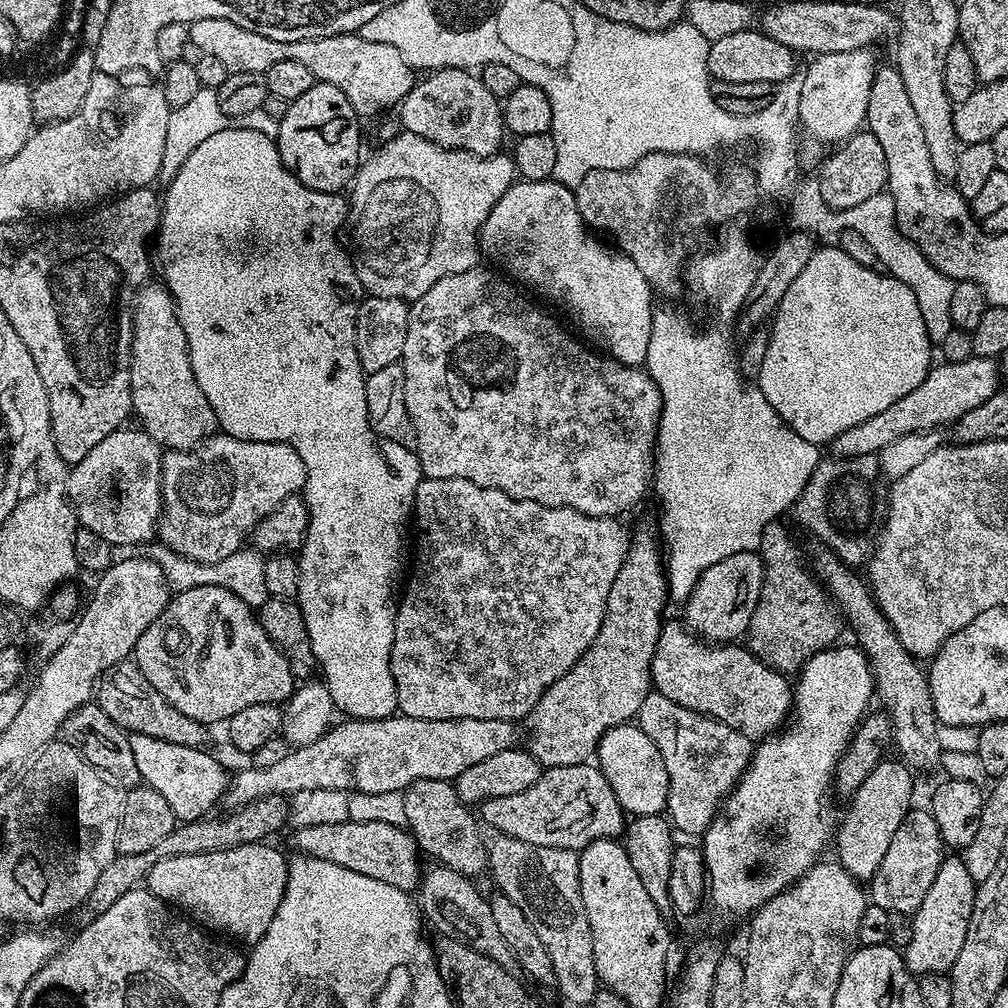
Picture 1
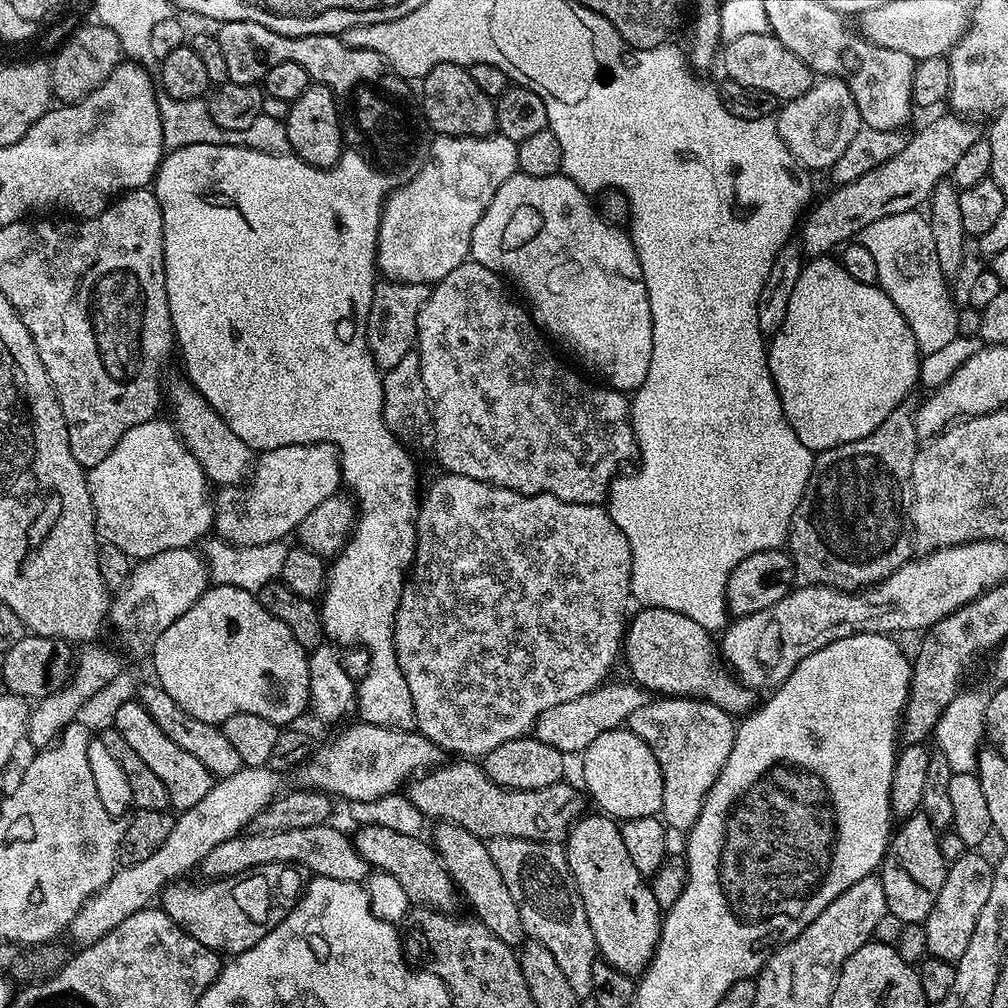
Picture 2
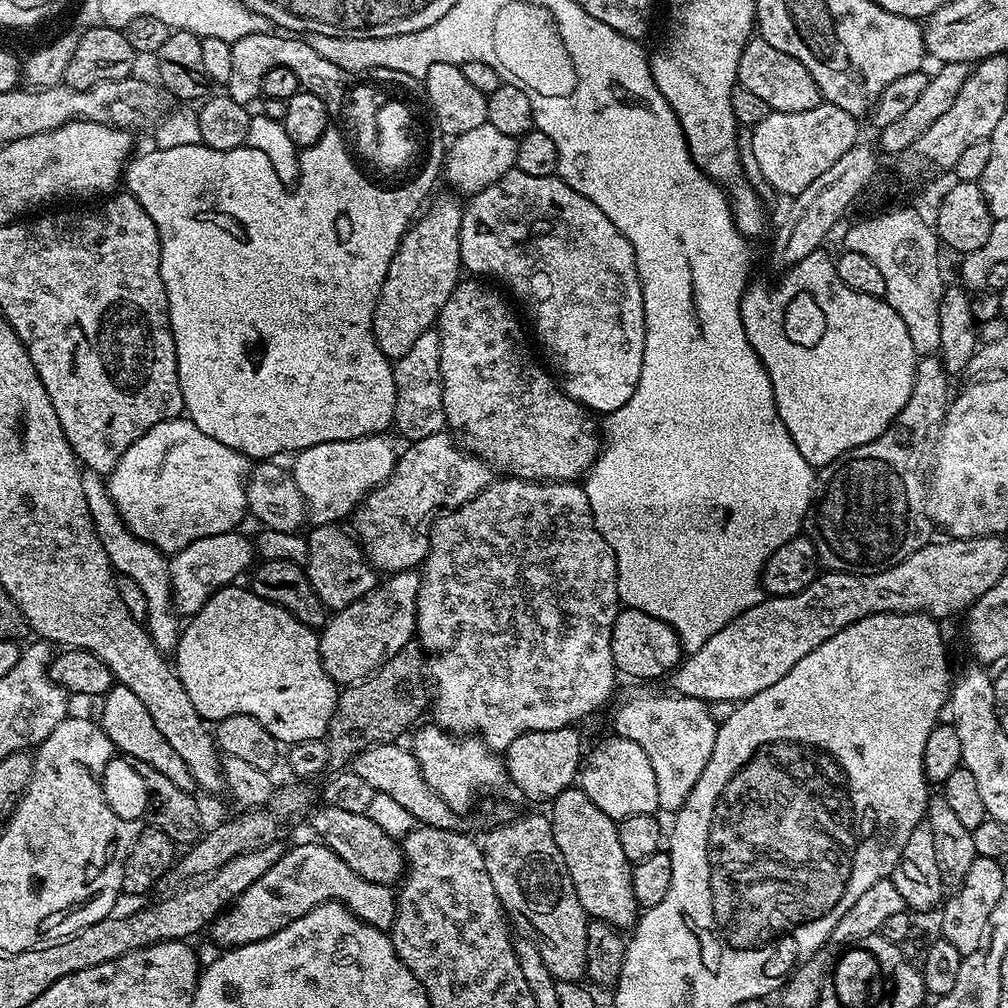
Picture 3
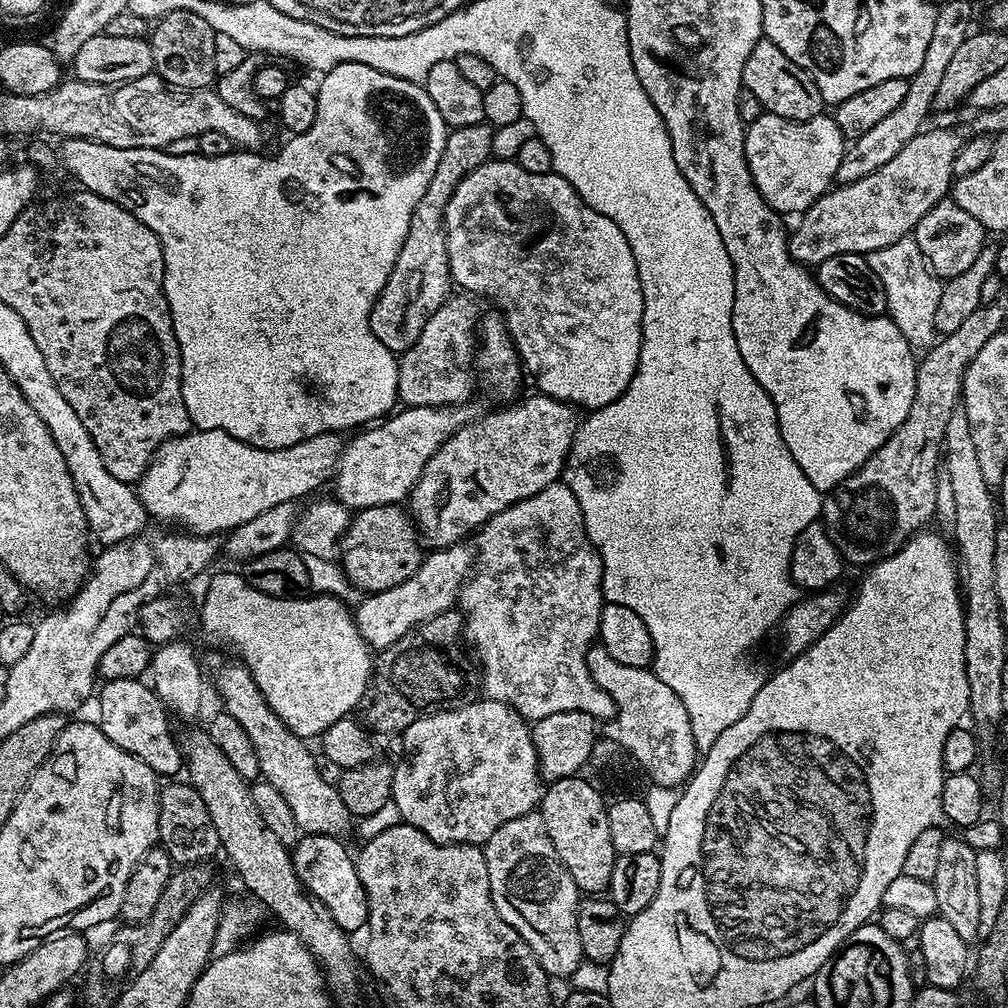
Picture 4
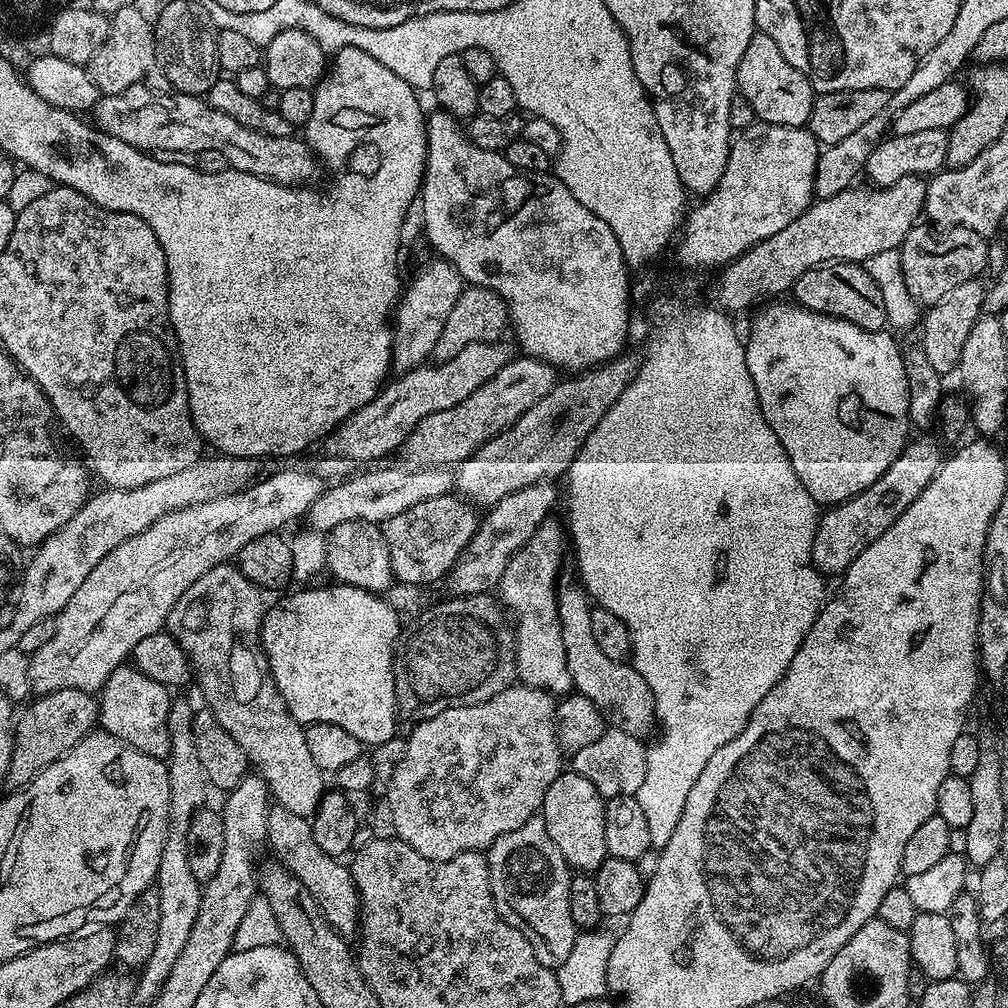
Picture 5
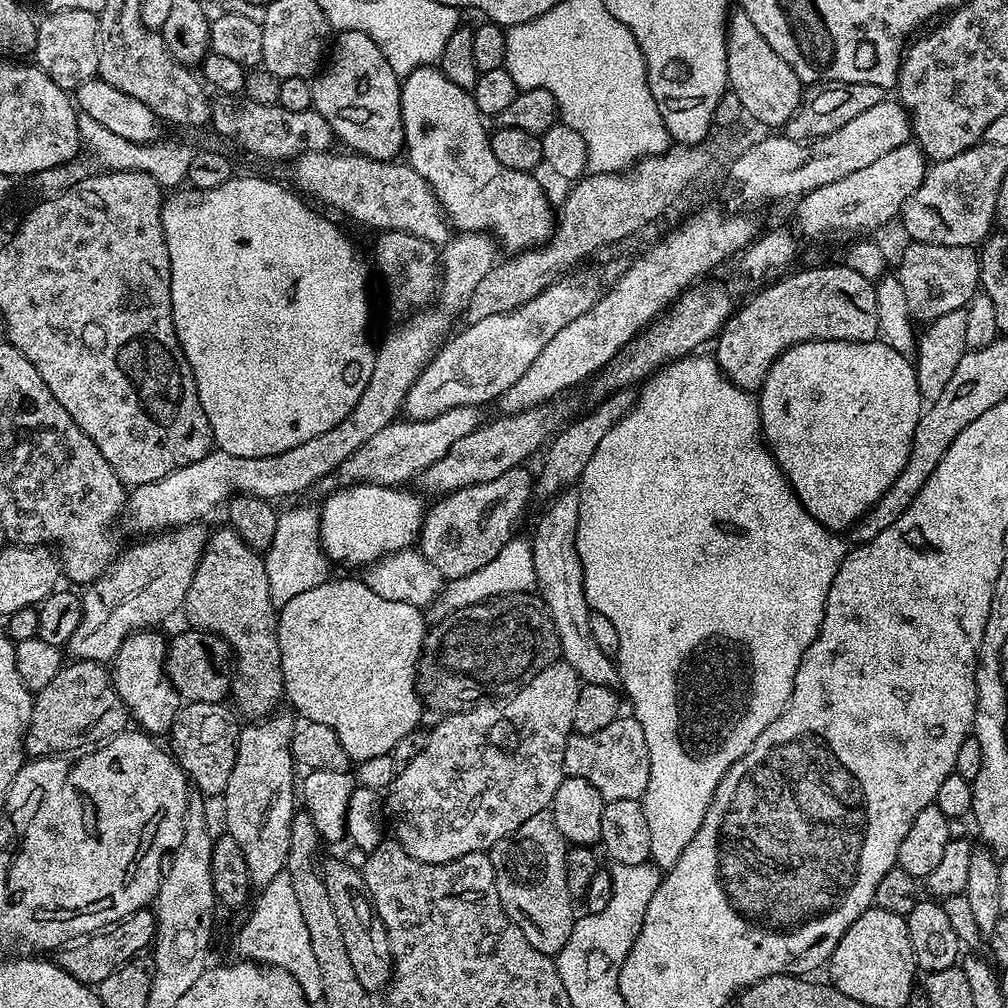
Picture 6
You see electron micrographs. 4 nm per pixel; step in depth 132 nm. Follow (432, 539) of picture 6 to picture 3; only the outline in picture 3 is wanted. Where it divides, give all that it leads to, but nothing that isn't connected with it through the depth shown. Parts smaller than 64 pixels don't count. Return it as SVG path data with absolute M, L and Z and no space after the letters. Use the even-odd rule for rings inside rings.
M339 523L318 524L309 527L306 532L308 549L302 567L310 578L310 586L314 586L314 594L318 594L328 610L339 610L358 602L373 591L378 583L377 569L369 563L355 535L349 529L347 532L340 527L344 526Z

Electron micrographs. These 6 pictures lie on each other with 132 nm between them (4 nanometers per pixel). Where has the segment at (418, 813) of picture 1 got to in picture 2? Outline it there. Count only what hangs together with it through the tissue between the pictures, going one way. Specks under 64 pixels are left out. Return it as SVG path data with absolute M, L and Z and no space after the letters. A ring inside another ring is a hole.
M440 822L435 825L436 833L430 836L436 853L440 855L440 861L444 863L444 869L452 875L456 883L459 895L468 899L472 907L471 915L494 934L494 938L502 938L502 942L513 946L523 945L526 939L522 914L518 914L518 902L514 902L514 894L510 894L510 886L502 878L502 870L494 866L494 858L490 858L490 850L487 843L479 836L470 834L470 830L464 830L460 824Z

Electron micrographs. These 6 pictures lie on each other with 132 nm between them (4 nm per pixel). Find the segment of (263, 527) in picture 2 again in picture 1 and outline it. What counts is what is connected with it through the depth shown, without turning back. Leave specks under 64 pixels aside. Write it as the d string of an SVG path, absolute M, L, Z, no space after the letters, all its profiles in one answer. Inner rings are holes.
M216 434L205 440L204 443L198 445L197 448L191 448L185 452L165 451L160 462L160 481L162 482L162 502L164 503L164 507L160 510L158 540L164 543L161 545L163 545L167 551L182 554L194 562L202 562L203 564L222 562L227 556L232 556L234 553L240 551L241 548L245 547L246 541L252 535L252 531L256 529L256 524L262 522L262 518L266 518L266 514L270 514L286 498L297 495L297 493L303 489L305 478L306 466L302 466L302 458L298 458L295 450L285 444L239 440L233 436Z

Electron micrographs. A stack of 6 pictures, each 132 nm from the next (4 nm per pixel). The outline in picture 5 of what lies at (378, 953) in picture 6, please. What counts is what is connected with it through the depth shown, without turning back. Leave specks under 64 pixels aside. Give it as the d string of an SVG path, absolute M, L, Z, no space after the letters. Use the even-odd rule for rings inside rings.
M273 803L269 807L266 828L266 844L269 849L272 847L276 855L273 857L283 864L290 875L298 878L298 882L302 882L306 891L319 902L324 920L334 926L338 935L355 937L360 931L360 895L356 892L351 867L347 863L339 864L340 860L335 855L322 850L315 842L309 817L293 814L291 810L286 810L286 806Z

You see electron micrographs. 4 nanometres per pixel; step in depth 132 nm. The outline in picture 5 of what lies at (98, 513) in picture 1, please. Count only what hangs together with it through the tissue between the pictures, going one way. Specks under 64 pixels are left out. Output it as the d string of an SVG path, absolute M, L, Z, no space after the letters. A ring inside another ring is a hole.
M478 340L458 350L454 358L412 368L409 372L400 372L397 380L389 379L381 387L379 396L366 402L366 406L354 410L350 418L346 418L333 432L328 433L327 455L345 462L353 460L356 464L362 464L370 460L380 460L383 456L390 455L395 448L396 451L403 449L405 440L414 430L414 426L422 422L422 418L438 414L438 410L450 410L458 406L458 402L470 398L470 394L474 394L478 386L494 378L494 374L498 374L498 370L502 370L502 366L506 366L513 356L514 352L504 342Z

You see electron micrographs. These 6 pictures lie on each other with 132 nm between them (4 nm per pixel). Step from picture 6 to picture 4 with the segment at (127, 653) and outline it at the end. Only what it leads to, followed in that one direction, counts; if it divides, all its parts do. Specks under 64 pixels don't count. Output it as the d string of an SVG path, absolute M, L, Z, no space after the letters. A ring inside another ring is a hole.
M143 679L109 680L103 687L98 692L98 700L100 696L98 723L102 734L106 734L106 738L110 738L114 746L126 750L126 754L134 754L134 758L146 762L146 766L150 766L150 770L154 770L157 777L175 777L172 775L179 768L181 771L185 767L185 762L180 755L177 737L175 735L172 737L172 728L168 725L170 713L165 704Z

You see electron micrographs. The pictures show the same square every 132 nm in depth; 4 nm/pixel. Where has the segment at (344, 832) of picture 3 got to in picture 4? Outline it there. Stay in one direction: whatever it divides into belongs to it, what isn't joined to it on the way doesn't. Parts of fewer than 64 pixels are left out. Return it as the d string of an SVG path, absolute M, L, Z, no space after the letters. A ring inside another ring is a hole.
M239 662L226 665L216 676L216 688L224 699L223 711L231 714L238 726L246 730L254 746L254 754L258 754L263 783L274 786L274 790L286 798L301 833L343 837L343 832L353 827L354 817L342 802L337 785L328 784L322 774L318 774L316 756L304 745L307 744L305 737L294 734L282 722L282 718L270 710L250 670Z

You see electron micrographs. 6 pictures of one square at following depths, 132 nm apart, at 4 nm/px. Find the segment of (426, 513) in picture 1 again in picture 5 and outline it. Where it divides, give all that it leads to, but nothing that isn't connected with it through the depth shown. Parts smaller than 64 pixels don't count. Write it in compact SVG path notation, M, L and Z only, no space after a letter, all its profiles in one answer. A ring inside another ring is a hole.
M556 518L544 520L542 526L538 526L538 530L530 538L530 542L526 542L526 546L522 546L522 550L514 554L498 585L498 599L514 621L516 675L519 683L529 684L532 688L540 688L543 692L553 694L568 694L573 691L570 666L566 662L566 646L562 644L562 626L556 601L558 595L556 579L560 576L560 559L564 556L564 544L566 548L566 528L563 523L561 524Z

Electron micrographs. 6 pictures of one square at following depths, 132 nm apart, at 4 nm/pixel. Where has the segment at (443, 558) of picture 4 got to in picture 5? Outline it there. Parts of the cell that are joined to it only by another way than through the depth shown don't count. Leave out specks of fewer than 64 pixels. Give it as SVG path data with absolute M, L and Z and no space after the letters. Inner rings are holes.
M545 482L526 486L514 494L506 494L506 498L502 498L502 502L494 505L491 511L481 519L480 525L476 527L474 538L468 543L468 549L464 551L463 556L446 577L446 584L453 588L456 596L476 596L479 592L491 593L499 585L502 574L510 560L514 558L514 554L518 550L522 550L522 546L526 546L526 542L530 542L530 538L536 533L538 526L542 526L542 522L553 515L552 507L556 504L556 486L555 483Z

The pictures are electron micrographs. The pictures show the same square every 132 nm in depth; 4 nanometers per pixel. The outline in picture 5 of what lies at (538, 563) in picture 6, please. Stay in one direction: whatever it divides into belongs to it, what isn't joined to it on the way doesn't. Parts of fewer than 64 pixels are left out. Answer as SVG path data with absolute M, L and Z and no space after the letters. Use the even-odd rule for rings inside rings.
M561 587L556 598L562 626L562 644L566 646L566 662L570 666L573 689L579 695L590 698L594 706L601 708L605 721L611 727L620 728L631 736L651 737L658 721L650 686L646 686L646 682L631 663L606 658L606 654L602 654L598 642L594 642L594 629L590 626L593 605L583 587L575 587Z

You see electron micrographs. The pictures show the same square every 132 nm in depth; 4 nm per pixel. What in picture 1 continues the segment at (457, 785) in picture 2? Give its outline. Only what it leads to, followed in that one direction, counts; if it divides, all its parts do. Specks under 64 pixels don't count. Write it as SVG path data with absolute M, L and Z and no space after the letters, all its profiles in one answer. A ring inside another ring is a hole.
M592 762L544 768L534 786L522 790L522 794L486 800L482 811L483 823L488 823L493 833L534 846L579 850L595 840L619 837L626 828L624 807L614 798L610 782L606 782L599 767Z

